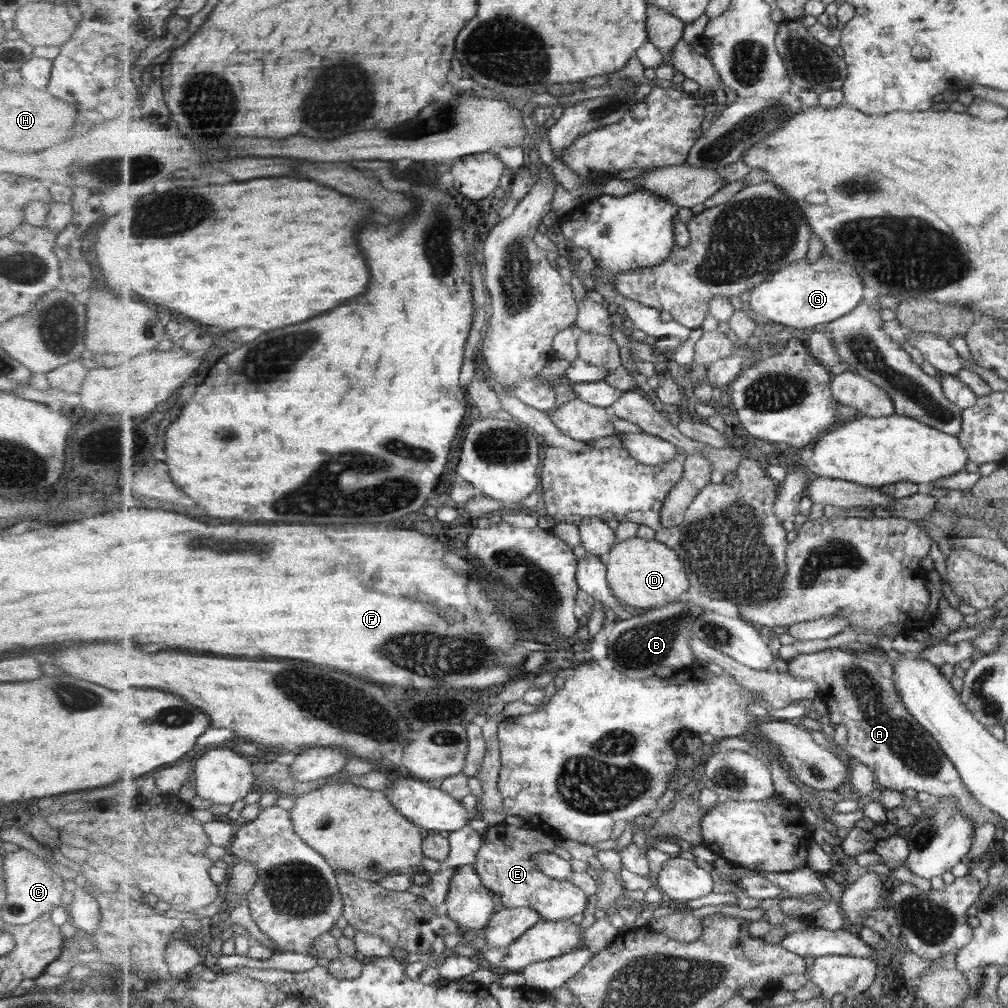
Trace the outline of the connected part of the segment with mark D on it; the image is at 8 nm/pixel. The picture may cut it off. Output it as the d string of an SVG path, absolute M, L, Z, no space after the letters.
M637 536L619 542L602 561L607 565L608 581L615 596L633 612L670 605L691 588L686 564L674 549L657 540L643 540Z

